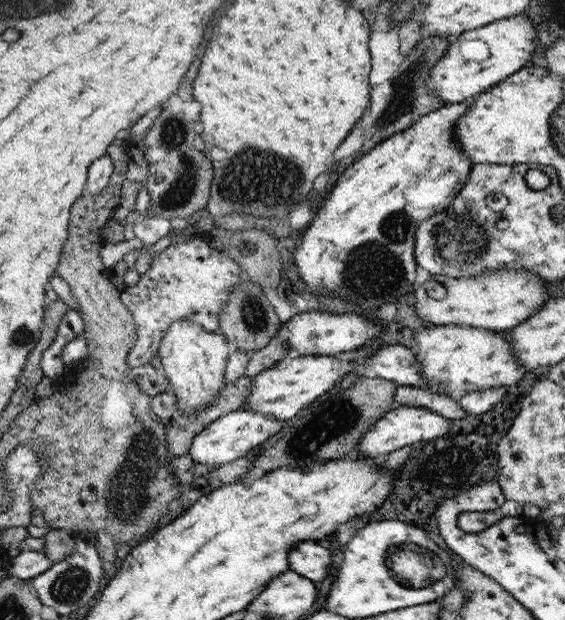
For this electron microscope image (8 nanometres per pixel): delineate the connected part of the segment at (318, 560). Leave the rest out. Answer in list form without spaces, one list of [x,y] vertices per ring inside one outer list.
[[[299,542],[289,552],[289,571],[313,582],[327,578],[331,566],[331,554],[315,542]]]

